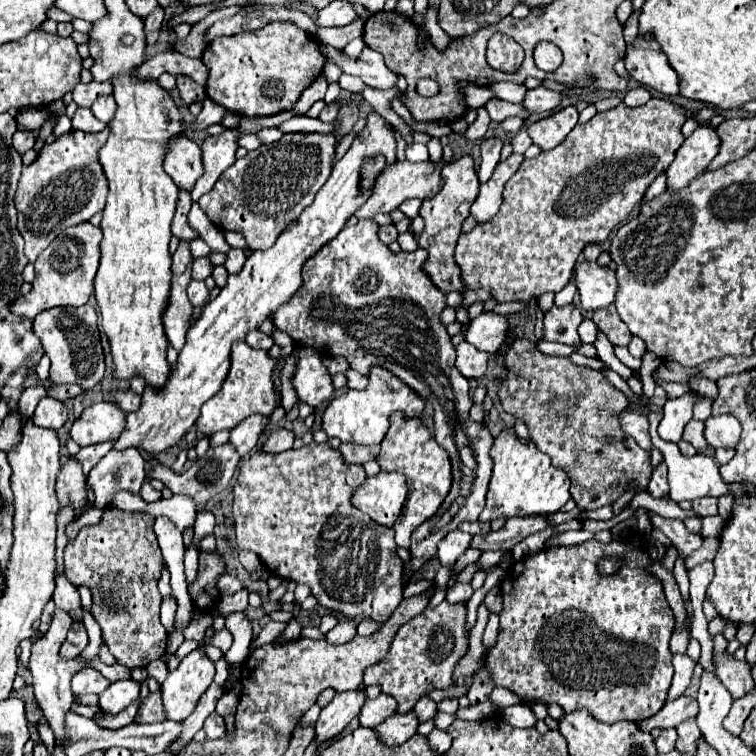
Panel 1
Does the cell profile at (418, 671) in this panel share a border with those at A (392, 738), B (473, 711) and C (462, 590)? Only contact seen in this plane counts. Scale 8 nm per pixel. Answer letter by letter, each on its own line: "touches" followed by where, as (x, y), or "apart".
A: touches (404, 712)
B: apart
C: touches (454, 603)

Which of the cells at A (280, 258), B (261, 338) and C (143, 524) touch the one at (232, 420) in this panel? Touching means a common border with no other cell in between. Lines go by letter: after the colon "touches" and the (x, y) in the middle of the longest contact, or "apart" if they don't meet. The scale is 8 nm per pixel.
A: touches (222, 384)
B: touches (255, 348)
C: apart

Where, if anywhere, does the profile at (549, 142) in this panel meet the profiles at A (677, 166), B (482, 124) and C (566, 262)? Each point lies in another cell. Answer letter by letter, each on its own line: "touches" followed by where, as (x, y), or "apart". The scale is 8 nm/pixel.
A: apart
B: apart
C: touches (563, 139)

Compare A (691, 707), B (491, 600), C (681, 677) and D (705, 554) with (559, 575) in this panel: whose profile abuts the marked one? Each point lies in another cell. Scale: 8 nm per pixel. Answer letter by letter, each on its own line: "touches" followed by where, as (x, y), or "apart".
A: touches (654, 714)
B: touches (502, 599)
C: touches (672, 676)
D: apart

